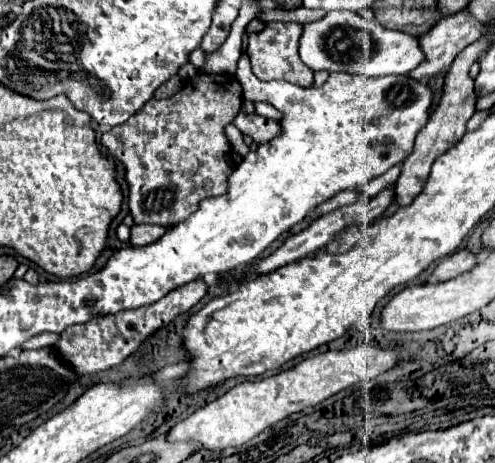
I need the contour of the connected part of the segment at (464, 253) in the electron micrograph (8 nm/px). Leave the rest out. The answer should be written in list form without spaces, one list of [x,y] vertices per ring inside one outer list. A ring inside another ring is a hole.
[[[462,248],[450,256],[446,256],[434,270],[434,278],[438,282],[444,282],[444,280],[450,280],[450,278],[456,278],[458,274],[466,272],[468,268],[472,268],[476,264],[476,254],[472,254],[470,250]]]

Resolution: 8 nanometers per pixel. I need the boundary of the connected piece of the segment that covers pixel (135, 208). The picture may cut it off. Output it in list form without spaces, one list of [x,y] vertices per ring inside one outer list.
[[[196,74],[184,81],[180,91],[164,100],[148,100],[140,112],[130,116],[128,124],[112,128],[102,136],[102,146],[126,166],[130,188],[130,212],[136,224],[174,226],[198,210],[198,204],[212,196],[222,196],[228,190],[228,176],[234,170],[230,158],[230,142],[224,128],[234,122],[242,104],[242,86],[228,74]]]

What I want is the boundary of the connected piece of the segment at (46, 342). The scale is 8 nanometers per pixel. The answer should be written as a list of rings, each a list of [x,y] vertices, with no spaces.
[[[42,332],[34,338],[30,338],[28,342],[24,342],[20,348],[22,350],[28,350],[28,348],[52,348],[58,340],[58,334],[52,334],[52,332]]]

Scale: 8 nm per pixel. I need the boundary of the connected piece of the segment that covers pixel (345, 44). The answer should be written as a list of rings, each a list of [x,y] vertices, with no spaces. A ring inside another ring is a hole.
[[[328,12],[322,20],[304,24],[304,34],[300,40],[300,58],[314,72],[348,72],[348,74],[408,74],[418,64],[422,64],[424,52],[420,50],[418,38],[388,30],[376,20],[364,20],[356,12]]]

